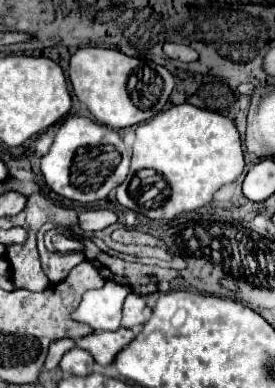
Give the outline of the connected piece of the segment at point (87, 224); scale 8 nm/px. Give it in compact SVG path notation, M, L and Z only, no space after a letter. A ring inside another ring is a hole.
M85 210L79 214L79 226L85 232L97 232L117 222L117 216L111 210Z

